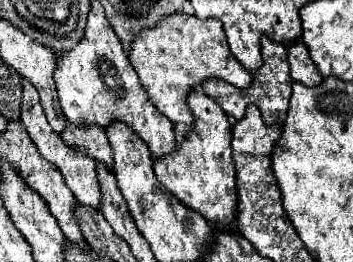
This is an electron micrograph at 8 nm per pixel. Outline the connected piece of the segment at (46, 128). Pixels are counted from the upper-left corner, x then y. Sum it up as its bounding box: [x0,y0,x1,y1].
[21,81,101,209]

